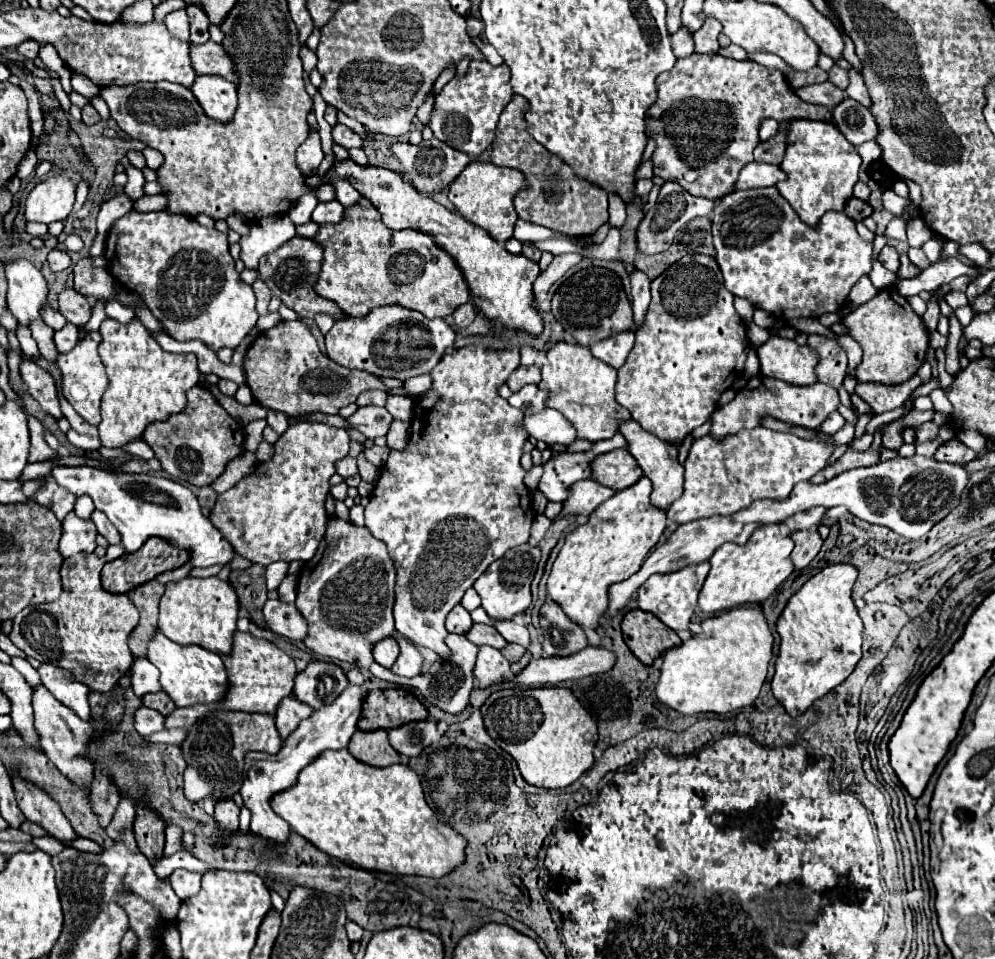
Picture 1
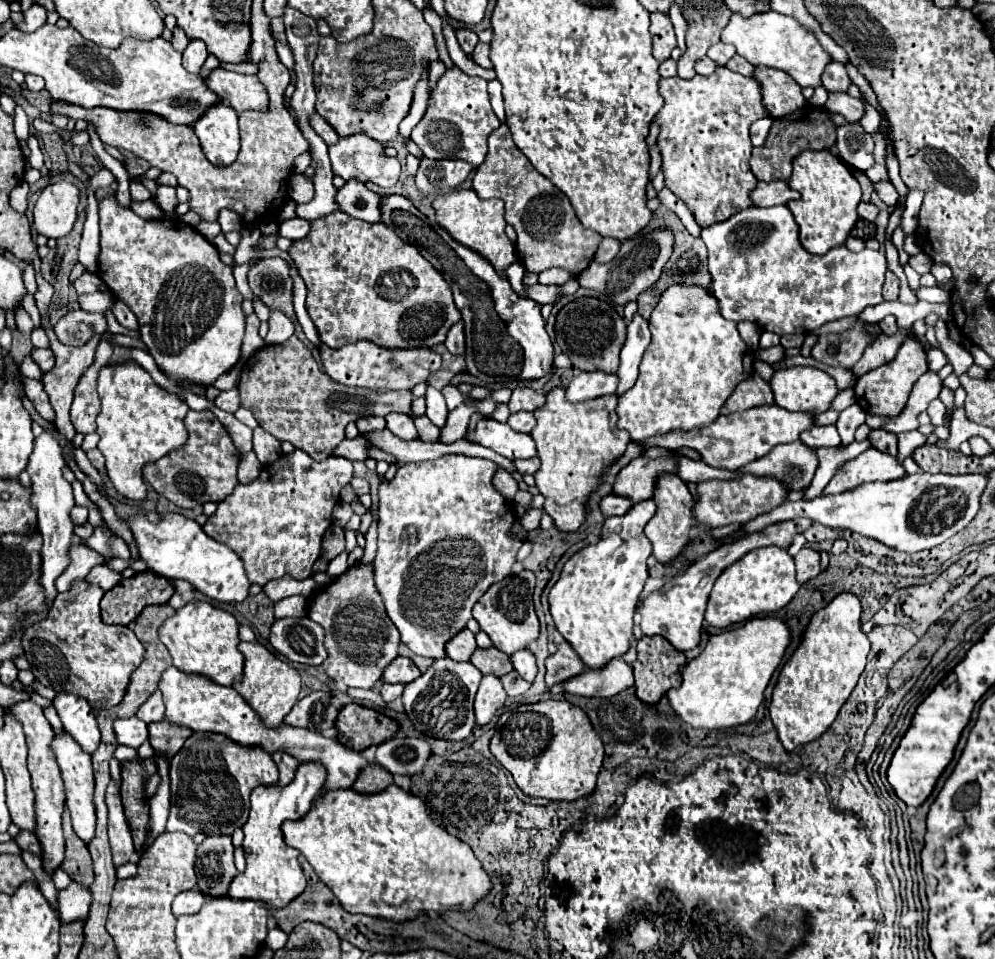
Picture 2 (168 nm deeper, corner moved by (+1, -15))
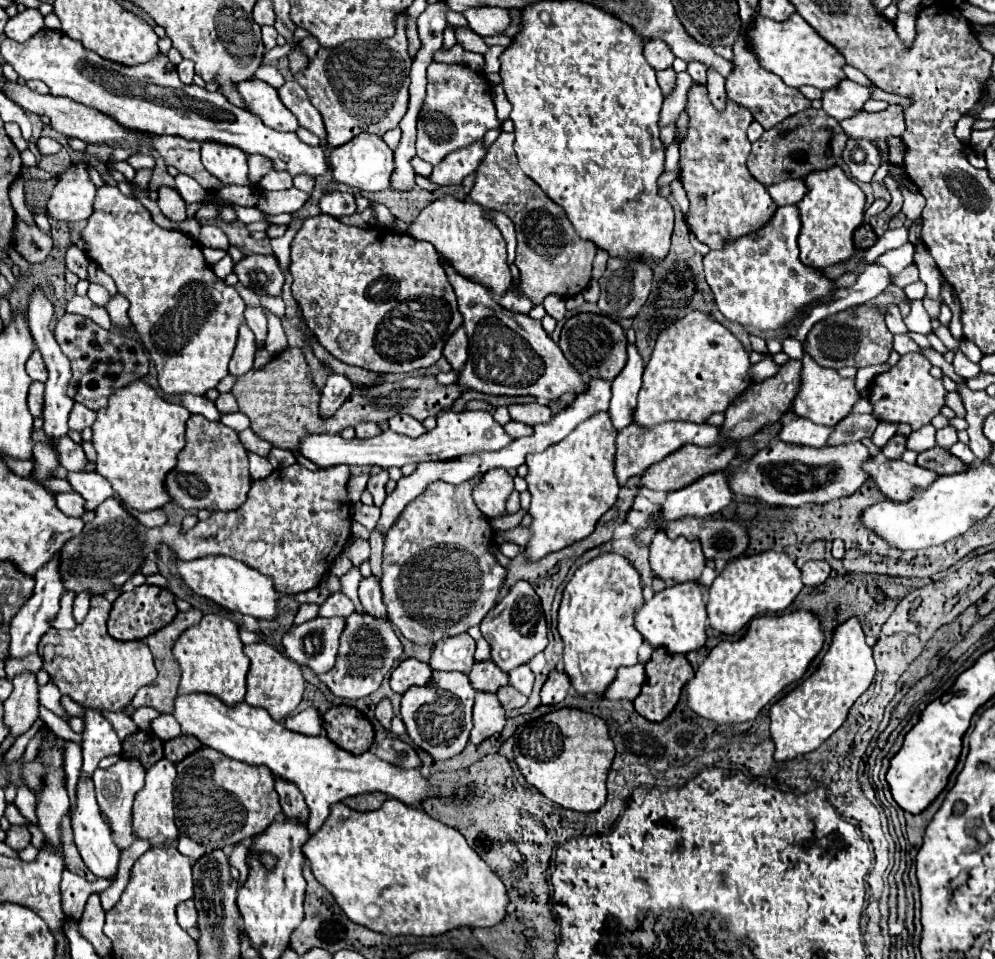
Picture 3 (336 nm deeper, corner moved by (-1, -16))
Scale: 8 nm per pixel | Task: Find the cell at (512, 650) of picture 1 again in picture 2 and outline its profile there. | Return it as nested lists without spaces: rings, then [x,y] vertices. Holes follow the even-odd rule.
[[[510,673],[510,675],[504,675],[502,679],[502,685],[504,685],[504,691],[508,693],[508,697],[516,697],[516,695],[522,695],[530,689],[530,683],[526,683],[524,679],[518,679],[518,675]]]

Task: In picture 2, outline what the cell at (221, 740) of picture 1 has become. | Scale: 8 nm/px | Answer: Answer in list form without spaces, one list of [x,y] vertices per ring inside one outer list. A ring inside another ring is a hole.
[[[192,733],[192,737],[184,743],[184,747],[174,755],[170,761],[170,815],[176,813],[178,819],[186,821],[190,837],[196,833],[204,835],[232,835],[234,829],[242,827],[248,821],[250,811],[250,793],[258,785],[276,785],[278,781],[278,769],[270,755],[262,749],[250,749],[250,747],[238,747],[238,743],[230,743],[224,735],[214,733]]]

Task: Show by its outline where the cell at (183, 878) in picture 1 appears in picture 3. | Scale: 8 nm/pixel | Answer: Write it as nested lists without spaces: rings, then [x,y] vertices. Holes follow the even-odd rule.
[[[186,900],[182,902],[178,908],[176,908],[176,914],[178,914],[178,922],[184,930],[190,930],[196,926],[196,908],[194,908],[194,900]]]

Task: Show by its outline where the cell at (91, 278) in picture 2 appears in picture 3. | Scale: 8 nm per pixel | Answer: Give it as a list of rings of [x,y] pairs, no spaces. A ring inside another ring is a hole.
[[[72,244],[68,250],[68,260],[66,260],[68,270],[72,270],[80,280],[88,280],[88,264],[90,264],[90,260],[88,260],[86,252],[82,252],[78,246]]]

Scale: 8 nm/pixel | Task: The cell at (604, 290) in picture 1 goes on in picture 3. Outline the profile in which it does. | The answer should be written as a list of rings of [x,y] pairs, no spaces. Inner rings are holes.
[[[578,312],[572,318],[568,318],[562,328],[558,346],[564,352],[564,356],[568,358],[568,362],[580,374],[588,374],[592,378],[614,380],[626,364],[626,346],[628,346],[626,332],[618,322],[614,322],[612,318],[602,316],[602,314]]]

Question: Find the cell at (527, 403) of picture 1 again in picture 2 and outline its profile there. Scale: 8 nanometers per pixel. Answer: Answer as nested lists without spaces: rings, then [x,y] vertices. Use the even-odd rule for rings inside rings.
[[[526,411],[514,413],[514,415],[510,415],[508,425],[510,425],[514,431],[520,431],[520,433],[530,433],[530,431],[534,429],[534,415],[532,415],[532,413],[526,413]]]

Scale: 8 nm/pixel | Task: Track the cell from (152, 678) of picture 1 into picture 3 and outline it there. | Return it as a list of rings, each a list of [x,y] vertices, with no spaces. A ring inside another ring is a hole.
[[[160,714],[158,718],[152,720],[152,730],[160,740],[170,740],[180,736],[180,724],[176,722],[176,718],[172,714]]]

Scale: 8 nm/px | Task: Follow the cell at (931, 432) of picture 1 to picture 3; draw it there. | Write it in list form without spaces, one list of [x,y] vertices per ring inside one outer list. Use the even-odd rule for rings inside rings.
[[[946,426],[946,428],[936,432],[936,443],[938,446],[942,446],[942,448],[950,448],[956,440],[958,440],[956,438],[956,430],[952,426]]]

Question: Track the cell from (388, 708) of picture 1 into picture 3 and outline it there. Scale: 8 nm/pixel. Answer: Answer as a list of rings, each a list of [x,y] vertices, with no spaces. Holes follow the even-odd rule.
[[[334,706],[324,714],[324,730],[340,748],[362,754],[374,746],[374,724],[352,706]]]

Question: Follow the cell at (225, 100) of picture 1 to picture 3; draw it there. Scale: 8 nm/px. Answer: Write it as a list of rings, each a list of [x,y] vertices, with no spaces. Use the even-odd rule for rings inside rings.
[[[208,140],[202,144],[202,164],[224,184],[248,184],[246,154],[238,148],[228,148],[228,144],[212,144]]]

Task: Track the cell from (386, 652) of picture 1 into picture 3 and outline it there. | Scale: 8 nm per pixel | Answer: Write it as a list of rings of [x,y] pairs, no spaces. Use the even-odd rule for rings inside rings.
[[[408,658],[398,664],[398,668],[390,676],[390,686],[394,692],[404,694],[414,684],[426,684],[432,676],[432,668],[420,660]]]

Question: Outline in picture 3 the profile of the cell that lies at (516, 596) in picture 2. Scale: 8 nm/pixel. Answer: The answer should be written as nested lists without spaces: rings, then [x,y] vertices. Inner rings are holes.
[[[526,580],[516,582],[508,590],[508,594],[492,608],[492,612],[488,612],[482,618],[480,628],[482,628],[482,636],[492,646],[492,660],[504,672],[510,672],[512,668],[526,664],[534,654],[542,652],[548,644],[546,620],[544,620],[544,612],[540,608],[540,598],[536,596],[532,584],[528,584]]]

